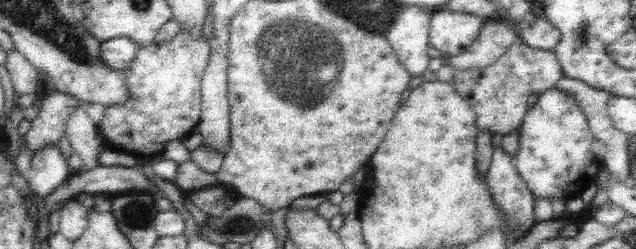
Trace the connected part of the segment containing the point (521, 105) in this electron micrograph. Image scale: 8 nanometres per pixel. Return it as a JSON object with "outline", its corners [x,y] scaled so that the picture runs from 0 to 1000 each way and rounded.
{"outline":[[[816,161],[802,181],[799,205],[767,269],[712,281],[711,345],[745,434],[752,518],[767,522],[774,542],[786,534],[791,546],[811,526],[821,502],[821,470],[830,438],[830,390],[836,373],[849,378],[871,353],[885,301],[869,201],[855,205],[830,189]]]}

